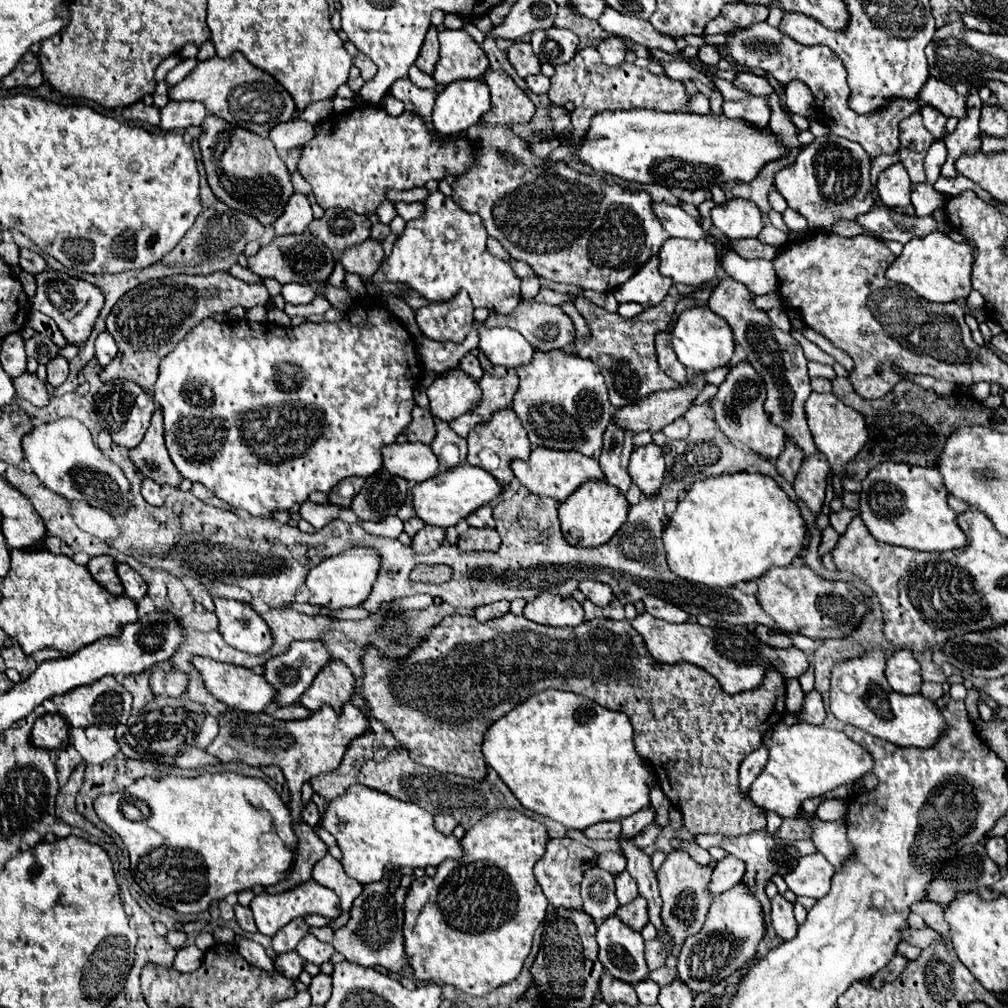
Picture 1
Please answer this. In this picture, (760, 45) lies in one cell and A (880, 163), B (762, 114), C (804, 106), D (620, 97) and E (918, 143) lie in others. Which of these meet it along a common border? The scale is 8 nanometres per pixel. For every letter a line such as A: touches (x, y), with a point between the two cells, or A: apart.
A: touches (885, 153)
B: apart
C: touches (809, 90)
D: apart
E: touches (898, 127)

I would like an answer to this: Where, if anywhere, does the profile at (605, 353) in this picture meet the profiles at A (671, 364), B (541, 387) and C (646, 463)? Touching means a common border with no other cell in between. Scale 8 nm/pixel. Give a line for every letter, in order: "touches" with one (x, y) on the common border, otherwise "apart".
A: touches (658, 362)
B: touches (601, 374)
C: apart

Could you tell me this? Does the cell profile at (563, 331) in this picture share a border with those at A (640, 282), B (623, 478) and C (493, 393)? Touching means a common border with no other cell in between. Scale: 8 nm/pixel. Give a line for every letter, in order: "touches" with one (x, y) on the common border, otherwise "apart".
A: apart
B: apart
C: apart

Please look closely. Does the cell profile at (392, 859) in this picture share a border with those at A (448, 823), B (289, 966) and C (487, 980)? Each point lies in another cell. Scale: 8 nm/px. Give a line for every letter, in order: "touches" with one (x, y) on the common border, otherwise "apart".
A: touches (437, 829)
B: apart
C: touches (454, 858)

